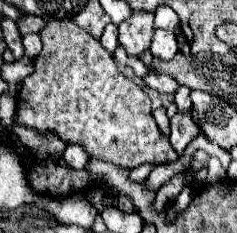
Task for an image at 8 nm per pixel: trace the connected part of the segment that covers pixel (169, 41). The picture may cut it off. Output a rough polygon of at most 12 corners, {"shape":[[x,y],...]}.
{"shape":[[155,29],[151,53],[171,59],[177,53],[173,31]]}

